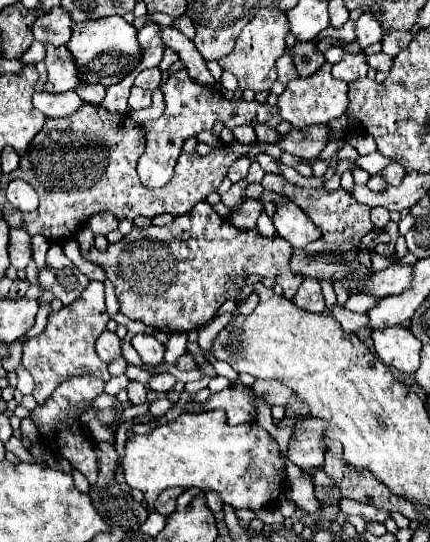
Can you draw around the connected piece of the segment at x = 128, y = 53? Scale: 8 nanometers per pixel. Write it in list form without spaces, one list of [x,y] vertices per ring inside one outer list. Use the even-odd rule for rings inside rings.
[[[106,16],[100,20],[76,22],[72,26],[72,38],[68,42],[70,52],[76,56],[76,62],[82,66],[80,74],[86,76],[90,84],[112,86],[128,76],[142,60],[142,46],[138,42],[138,30],[126,22],[122,16]]]

